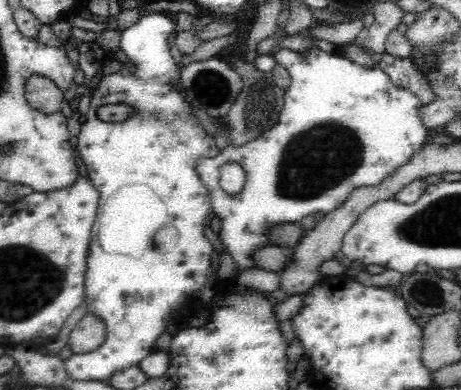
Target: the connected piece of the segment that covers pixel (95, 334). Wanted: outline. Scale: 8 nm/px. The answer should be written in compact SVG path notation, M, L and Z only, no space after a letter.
M87 312L71 332L67 346L73 355L81 355L99 348L105 337L107 332L103 319Z

